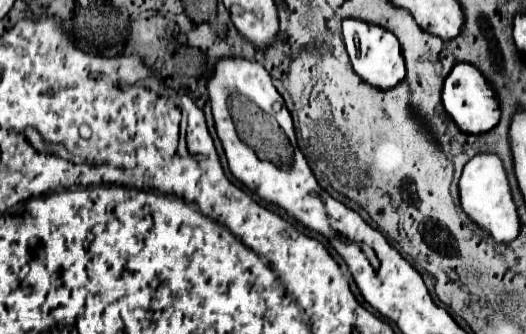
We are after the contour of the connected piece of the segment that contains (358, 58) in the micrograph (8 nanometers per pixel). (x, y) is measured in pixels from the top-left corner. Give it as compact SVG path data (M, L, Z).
M344 19L342 21L342 35L344 35L344 43L354 43L354 35L358 37L358 49L348 45L348 55L352 61L354 71L372 87L376 89L390 89L396 87L402 81L402 51L400 51L400 43L396 37L392 37L390 31L378 27L378 25L368 25L364 21L358 19Z

